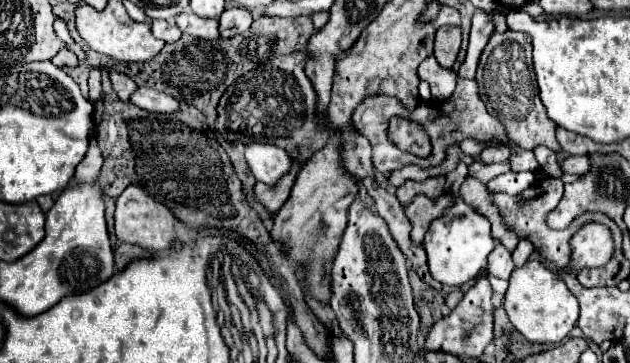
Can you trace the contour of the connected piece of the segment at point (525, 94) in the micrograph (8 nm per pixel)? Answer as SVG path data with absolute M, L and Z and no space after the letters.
M507 29L505 33L495 31L489 37L485 51L481 53L479 67L477 67L477 83L479 83L479 95L485 101L489 115L501 119L505 133L509 135L509 143L483 149L481 163L503 163L509 159L513 147L517 145L521 149L533 149L537 145L547 145L553 151L561 149L555 139L557 125L547 117L545 107L539 99L533 61L531 61L531 39L527 33L511 31L511 29Z

